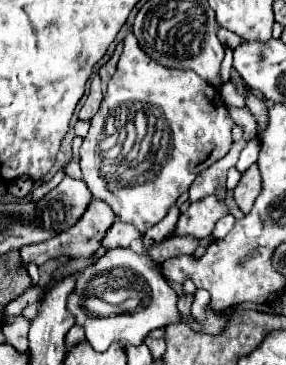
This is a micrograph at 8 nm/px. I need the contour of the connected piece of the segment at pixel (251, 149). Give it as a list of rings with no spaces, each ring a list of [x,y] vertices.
[[[252,139],[252,141],[246,143],[246,147],[242,149],[240,159],[238,159],[238,163],[236,163],[236,169],[238,169],[240,173],[244,173],[250,165],[256,163],[256,159],[258,159],[258,149],[260,149],[258,139]]]

